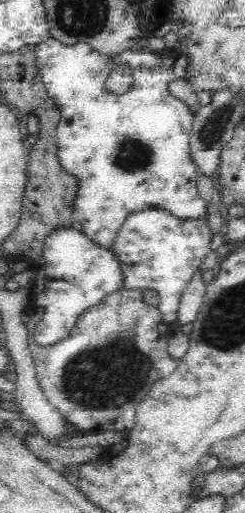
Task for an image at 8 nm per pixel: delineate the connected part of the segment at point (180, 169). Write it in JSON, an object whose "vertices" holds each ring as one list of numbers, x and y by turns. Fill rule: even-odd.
{"vertices":[[51,36,35,47,42,82,48,96,57,101,61,116,56,131,57,156,63,167,79,179,80,190,73,204,71,226,103,248,111,249,125,220,134,212,158,208,177,220,203,220,206,202,198,193,198,174,190,157,189,141,194,113,185,102,168,92,169,82,185,78,188,57,183,52,153,52,147,48,129,49,115,56,106,56,87,41,66,45],[121,64,130,65,133,85,125,94,115,95,107,91,105,81,112,70]]}

